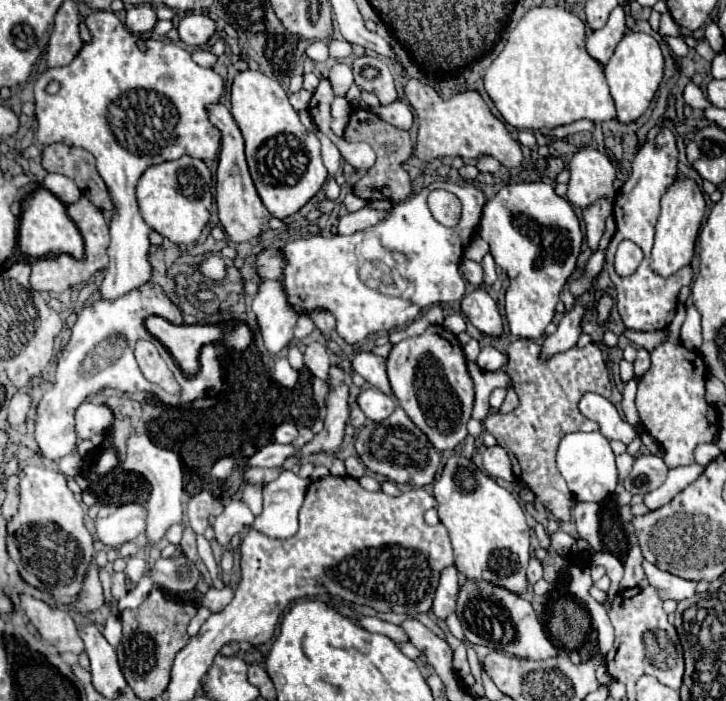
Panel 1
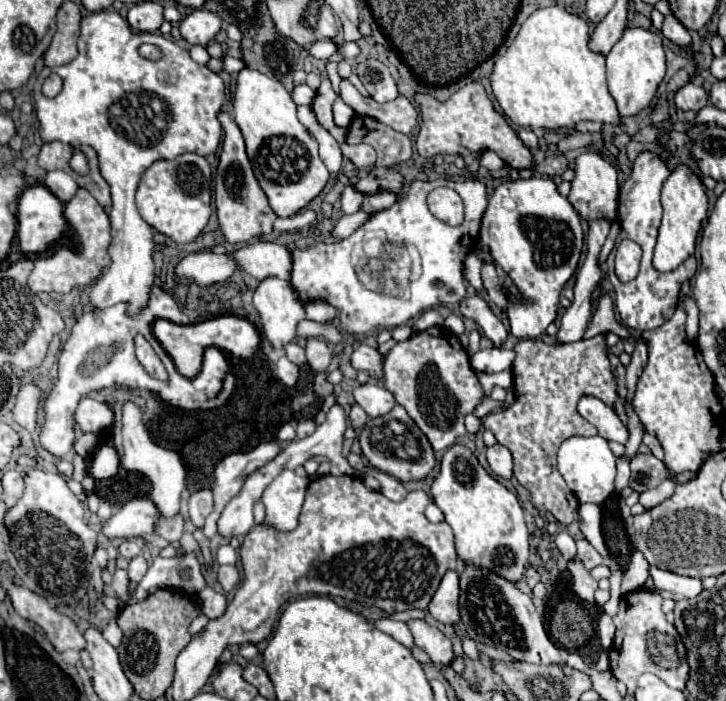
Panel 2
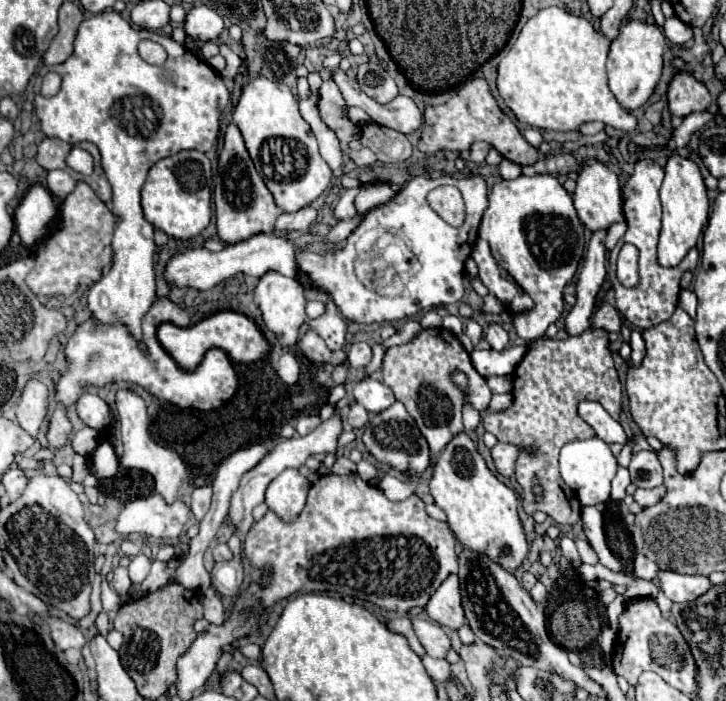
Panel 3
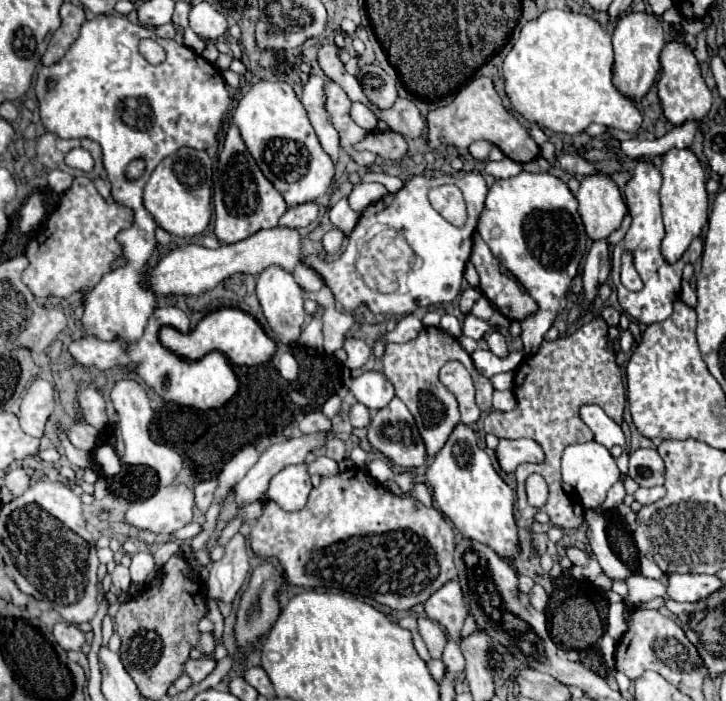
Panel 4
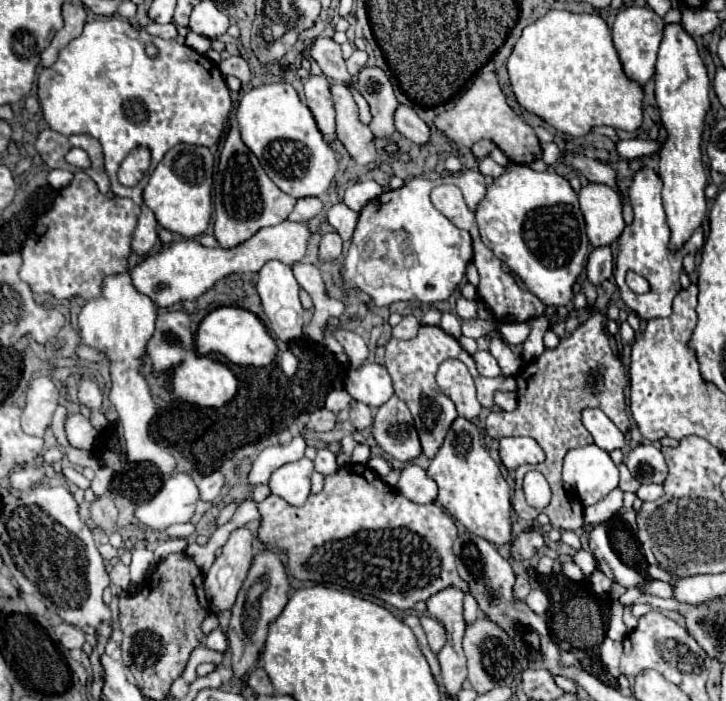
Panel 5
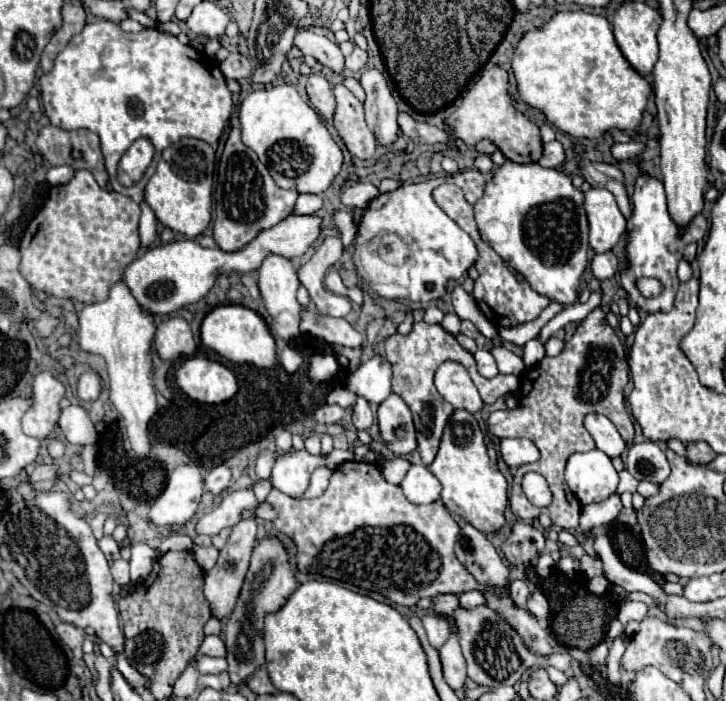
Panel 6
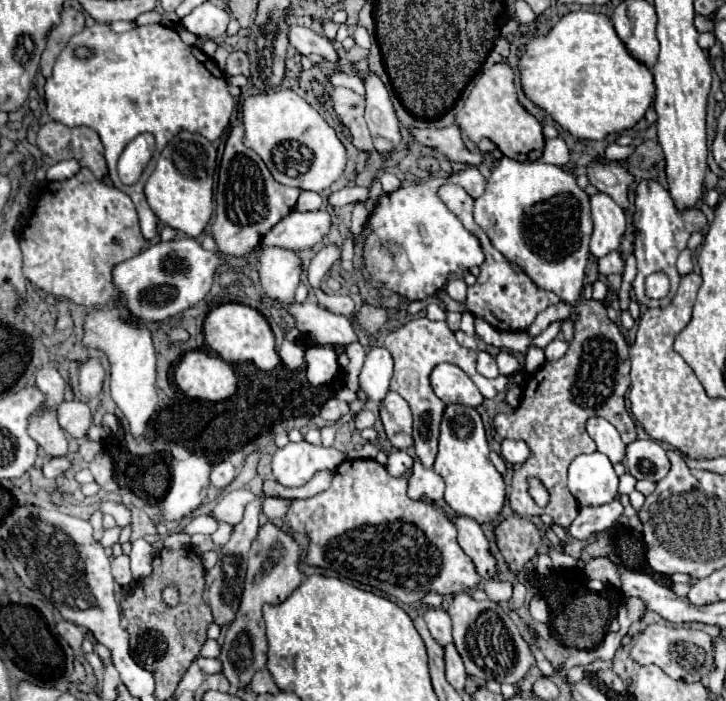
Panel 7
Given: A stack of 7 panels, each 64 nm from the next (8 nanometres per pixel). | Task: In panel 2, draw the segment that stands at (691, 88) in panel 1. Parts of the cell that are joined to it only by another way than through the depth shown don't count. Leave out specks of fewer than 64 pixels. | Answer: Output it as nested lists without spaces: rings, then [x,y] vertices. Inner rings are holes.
[[[686,84],[676,92],[676,108],[678,110],[700,110],[709,103],[709,95],[704,92],[702,86],[696,84]]]

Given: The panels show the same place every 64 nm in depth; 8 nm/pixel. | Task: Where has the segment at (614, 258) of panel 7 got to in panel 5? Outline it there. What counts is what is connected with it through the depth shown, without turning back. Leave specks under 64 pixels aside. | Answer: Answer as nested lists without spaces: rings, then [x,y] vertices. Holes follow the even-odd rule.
[[[600,246],[600,248],[594,248],[588,256],[588,262],[586,262],[586,276],[588,276],[588,282],[598,286],[600,282],[608,280],[614,272],[614,258],[612,258],[612,252],[608,246]]]

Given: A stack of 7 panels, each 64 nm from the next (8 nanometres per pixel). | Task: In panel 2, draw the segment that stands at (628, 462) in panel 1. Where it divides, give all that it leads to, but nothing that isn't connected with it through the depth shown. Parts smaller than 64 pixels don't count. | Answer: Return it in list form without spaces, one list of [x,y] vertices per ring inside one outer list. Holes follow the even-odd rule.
[[[624,456],[618,458],[618,476],[616,476],[616,492],[620,492],[622,488],[628,486],[628,478],[630,478],[630,464]]]

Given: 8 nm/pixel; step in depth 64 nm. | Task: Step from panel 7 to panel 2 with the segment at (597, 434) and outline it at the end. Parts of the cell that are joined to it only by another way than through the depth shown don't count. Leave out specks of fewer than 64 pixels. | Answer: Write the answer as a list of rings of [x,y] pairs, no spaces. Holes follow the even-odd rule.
[[[584,396],[578,402],[578,412],[582,418],[586,418],[590,424],[594,424],[598,428],[598,434],[606,440],[614,440],[620,444],[628,442],[628,428],[620,422],[620,418],[616,416],[616,412],[604,404],[600,398],[596,396]]]

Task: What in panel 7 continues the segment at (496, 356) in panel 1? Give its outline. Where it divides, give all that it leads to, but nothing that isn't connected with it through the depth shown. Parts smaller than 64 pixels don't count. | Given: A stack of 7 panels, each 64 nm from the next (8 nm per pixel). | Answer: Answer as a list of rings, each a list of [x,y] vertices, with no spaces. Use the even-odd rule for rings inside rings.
[[[478,352],[478,372],[486,378],[496,378],[500,372],[498,372],[498,366],[496,366],[496,360],[492,354],[488,352]]]

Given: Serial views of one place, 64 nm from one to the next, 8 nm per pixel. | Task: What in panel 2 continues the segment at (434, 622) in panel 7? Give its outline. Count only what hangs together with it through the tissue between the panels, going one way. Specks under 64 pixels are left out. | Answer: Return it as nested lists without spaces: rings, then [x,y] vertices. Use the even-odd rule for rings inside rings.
[[[408,620],[406,622],[416,646],[420,646],[434,664],[442,664],[448,666],[454,660],[454,652],[452,652],[452,642],[434,626],[430,626],[424,620]]]

